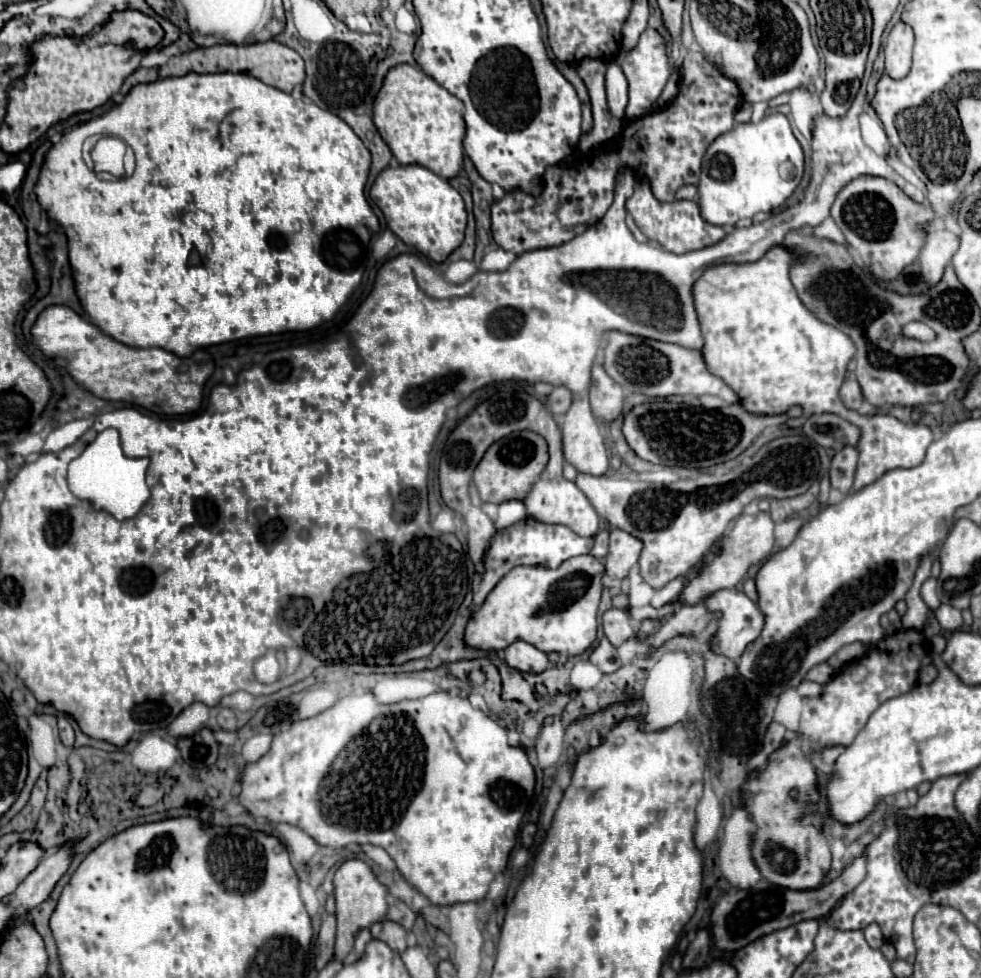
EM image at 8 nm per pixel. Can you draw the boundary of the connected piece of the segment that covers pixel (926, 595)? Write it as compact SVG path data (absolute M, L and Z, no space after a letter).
M930 577L930 579L924 581L924 585L922 585L922 589L920 589L920 595L922 595L924 603L926 603L932 611L940 607L940 601L938 601L938 597L936 597L936 579L934 579L934 577Z

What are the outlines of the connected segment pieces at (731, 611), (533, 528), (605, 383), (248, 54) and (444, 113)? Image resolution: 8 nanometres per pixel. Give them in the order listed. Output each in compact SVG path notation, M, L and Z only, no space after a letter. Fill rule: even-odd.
M720 589L716 591L716 595L712 595L706 605L714 611L722 611L720 617L720 627L712 639L712 649L716 653L722 653L726 657L730 657L732 661L738 661L744 653L744 649L758 639L760 631L764 629L764 615L760 611L760 607L756 603L752 603L742 591L728 591L728 589Z
M526 517L502 531L498 531L492 537L492 543L486 551L484 557L484 571L474 575L472 581L472 595L474 595L474 605L480 607L486 599L486 595L494 589L494 585L512 569L518 565L546 565L550 569L556 569L562 561L576 557L576 555L586 555L594 547L594 539L586 539L570 531L566 525L546 525L540 523L532 517Z
M594 365L590 385L590 405L594 415L608 423L622 413L622 401L624 401L622 387L606 375L602 365Z
M274 39L264 41L264 43L252 43L252 45L214 45L208 49L194 49L176 57L170 57L168 63L160 67L160 77L172 77L172 75L186 75L186 73L222 73L222 71L232 71L232 73L248 73L262 83L276 87L280 91L290 93L296 85L304 81L304 61L302 57L282 45L276 43Z
M400 63L388 69L378 95L374 97L372 119L378 133L400 165L422 165L444 179L456 177L462 167L464 105L430 79L422 69Z

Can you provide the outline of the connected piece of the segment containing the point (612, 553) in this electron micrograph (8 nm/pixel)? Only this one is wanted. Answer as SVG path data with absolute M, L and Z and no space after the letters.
M622 529L610 531L610 551L606 555L606 573L614 579L624 579L634 563L638 563L642 541Z

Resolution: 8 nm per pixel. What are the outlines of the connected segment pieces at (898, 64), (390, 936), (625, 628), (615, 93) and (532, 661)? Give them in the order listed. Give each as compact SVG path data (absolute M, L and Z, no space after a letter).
M898 21L886 41L886 73L894 79L904 77L912 65L912 45L914 45L914 31L908 23Z
M384 919L384 921L378 921L370 927L372 931L372 937L374 939L380 939L384 943L388 943L390 949L402 953L408 945L406 945L406 939L408 939L408 931L396 923L396 921L390 921L390 919Z
M608 609L602 617L602 629L604 629L604 635L608 637L608 641L614 645L614 647L620 647L628 637L634 635L634 627L630 623L630 617L626 611L622 609Z
M616 63L608 65L608 71L605 74L605 87L611 115L622 119L626 103L628 103L628 83L626 83L622 69Z
M522 639L514 641L504 649L504 661L522 673L542 673L550 667L546 653Z

